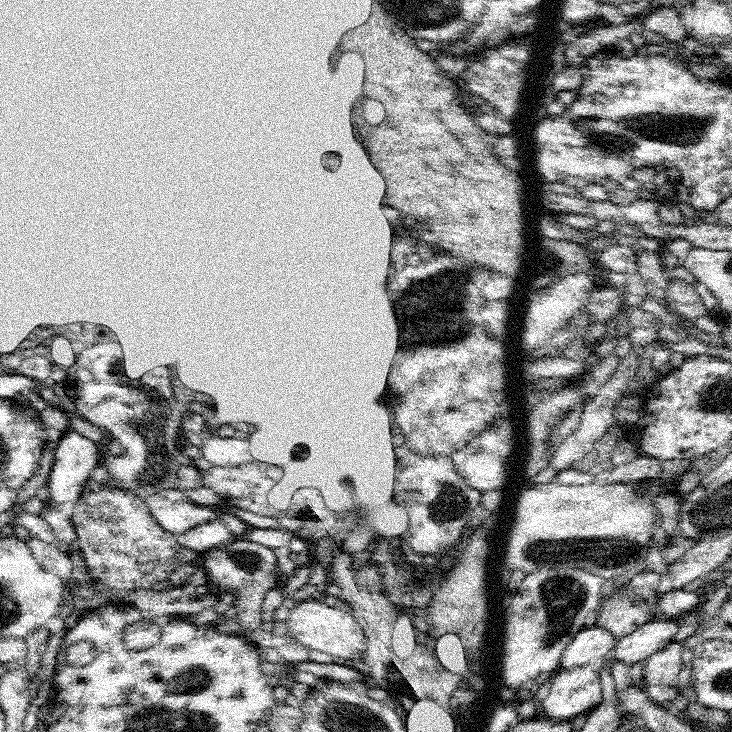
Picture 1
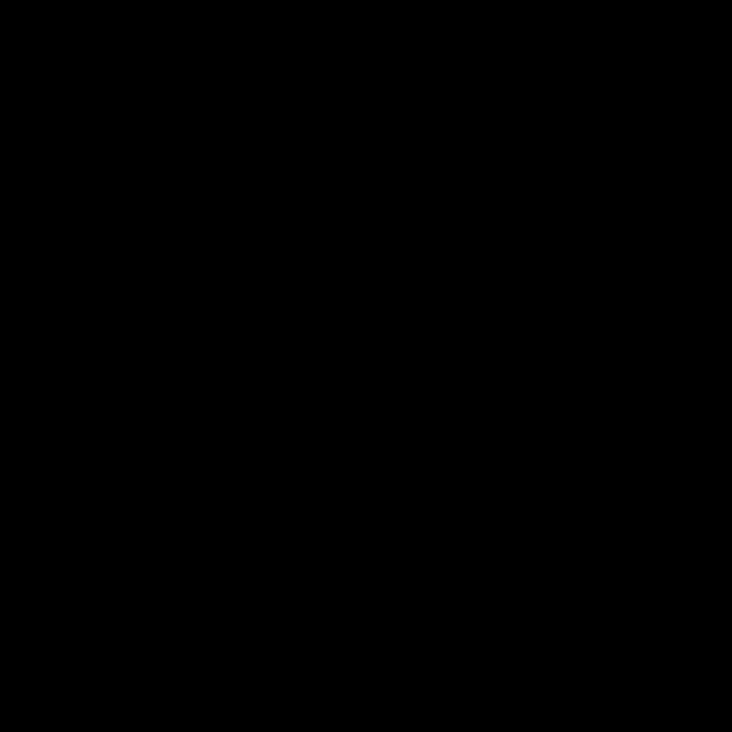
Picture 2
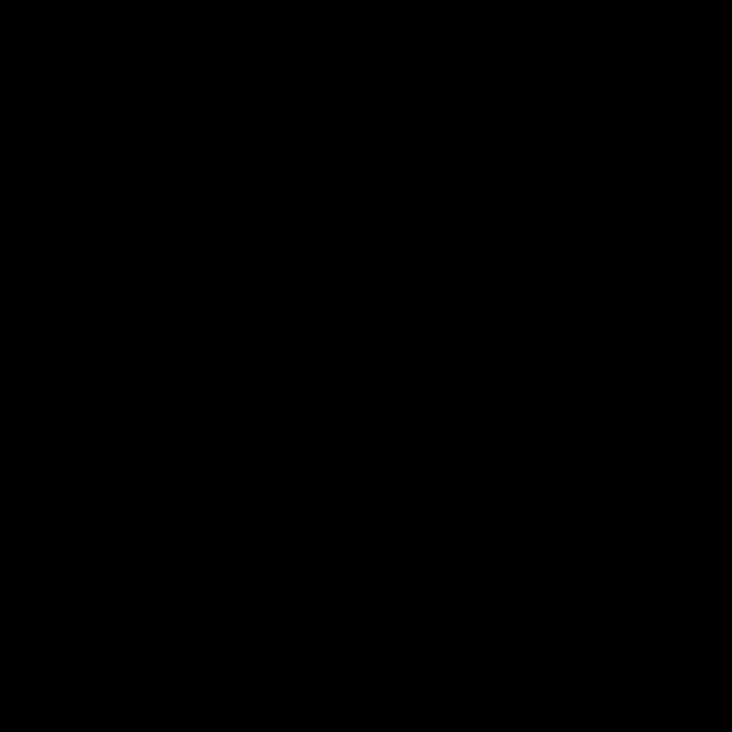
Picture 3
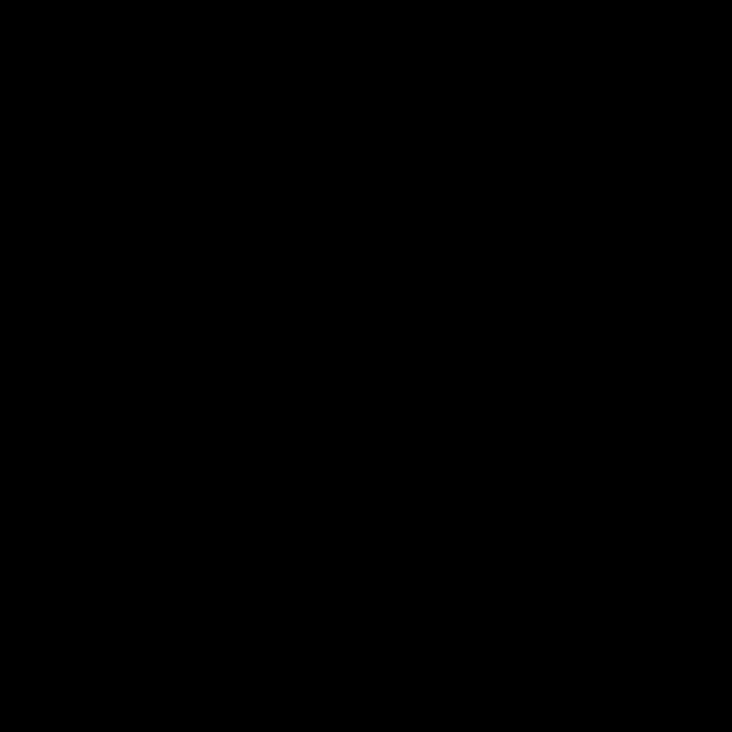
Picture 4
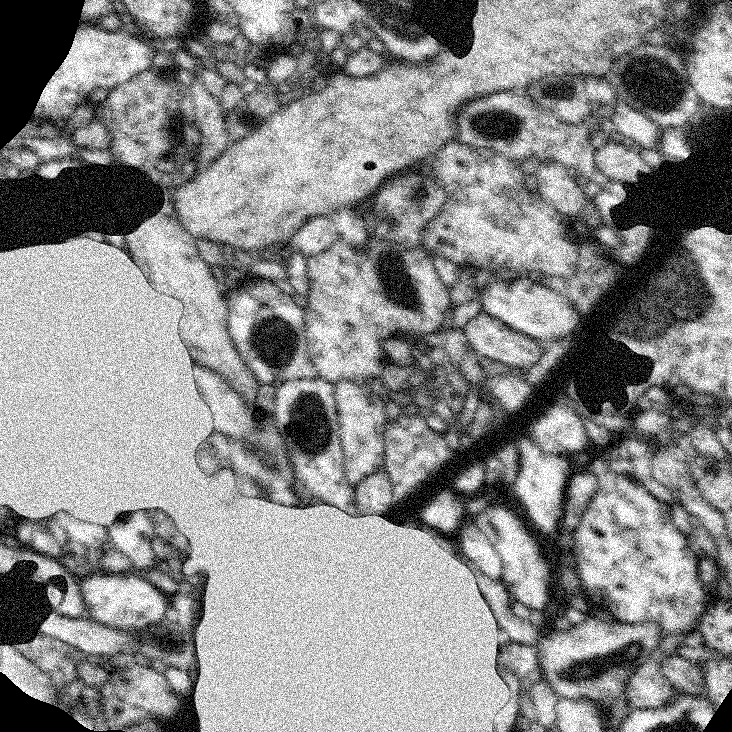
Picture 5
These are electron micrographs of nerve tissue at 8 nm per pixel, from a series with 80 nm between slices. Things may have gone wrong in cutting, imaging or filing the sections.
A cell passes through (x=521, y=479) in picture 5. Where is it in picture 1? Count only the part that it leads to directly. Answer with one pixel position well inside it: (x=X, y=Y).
(x=74, y=460)

